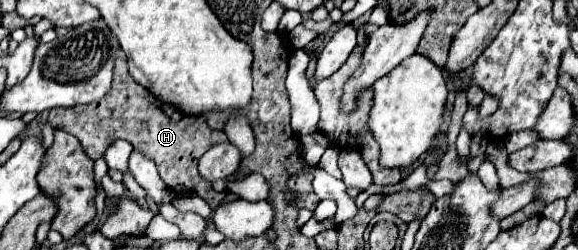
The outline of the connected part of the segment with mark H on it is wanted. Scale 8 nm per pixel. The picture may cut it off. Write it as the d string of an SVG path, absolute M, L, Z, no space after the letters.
M121 50L115 54L111 90L99 102L73 108L53 108L49 112L49 122L51 126L73 134L81 142L85 154L93 160L101 158L111 142L123 138L131 142L133 148L143 150L157 164L161 180L175 194L197 194L211 208L217 208L225 198L225 194L215 192L197 170L197 162L207 152L207 148L211 148L215 142L227 140L225 132L209 128L203 116L181 114L175 106L167 106L163 110L155 98L131 78L127 72L127 56Z

